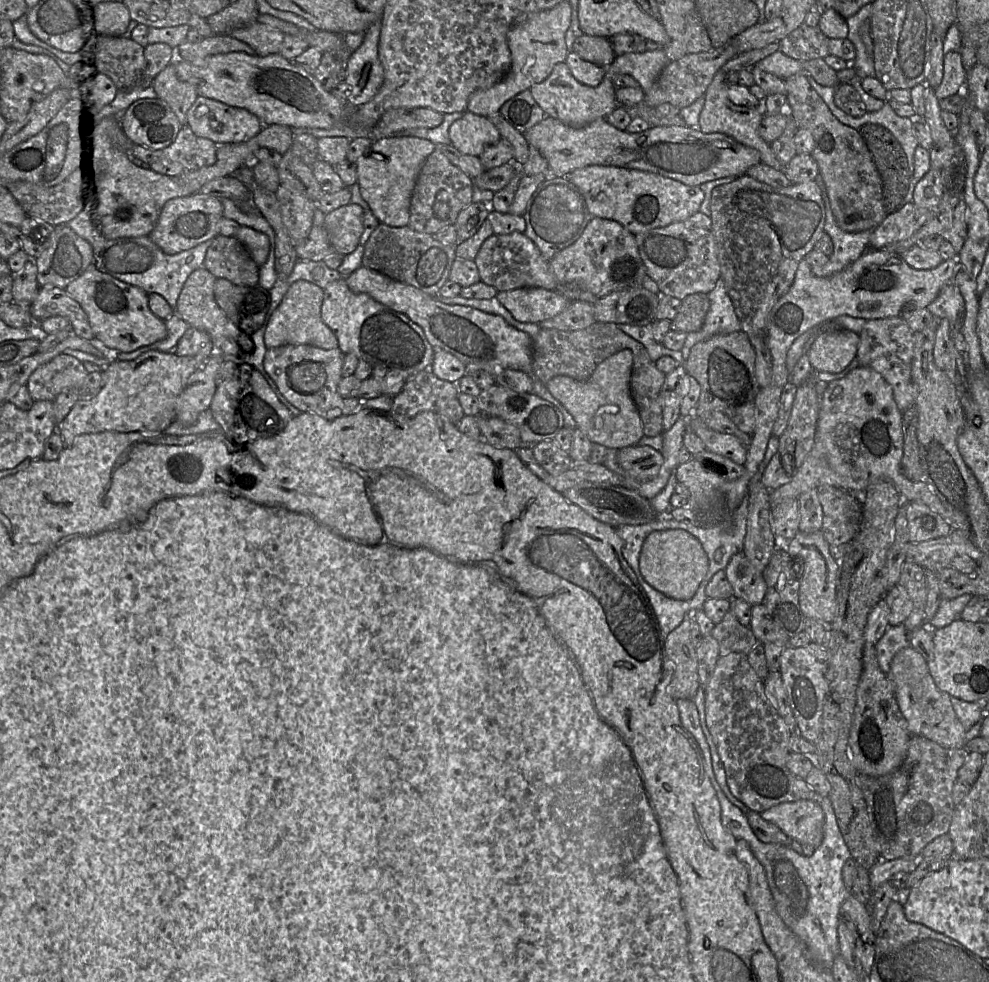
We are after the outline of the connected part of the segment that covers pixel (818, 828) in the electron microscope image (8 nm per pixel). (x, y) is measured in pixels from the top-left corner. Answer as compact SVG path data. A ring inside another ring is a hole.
M798 800L785 802L771 807L761 814L762 818L778 826L792 840L801 844L809 844L815 848L819 847L823 841L823 826L825 814L822 807L814 800Z

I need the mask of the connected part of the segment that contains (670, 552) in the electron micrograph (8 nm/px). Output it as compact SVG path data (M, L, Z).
M682 529L652 532L640 554L643 578L656 590L676 600L690 600L697 592L709 569L709 559L699 540Z

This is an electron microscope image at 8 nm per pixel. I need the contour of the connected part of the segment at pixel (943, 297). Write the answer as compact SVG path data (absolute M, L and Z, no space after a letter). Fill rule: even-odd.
M954 283L944 286L936 299L926 307L934 316L947 319L951 328L962 325L965 317L965 300L960 288Z

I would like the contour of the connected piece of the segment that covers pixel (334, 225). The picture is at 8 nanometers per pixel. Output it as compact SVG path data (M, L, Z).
M358 204L341 206L325 216L324 227L335 251L343 256L360 244L365 210Z

